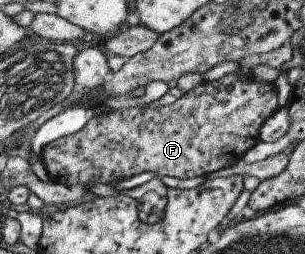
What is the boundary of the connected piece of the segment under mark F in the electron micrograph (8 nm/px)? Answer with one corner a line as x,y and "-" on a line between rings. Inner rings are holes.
235,72
227,74
212,82
203,82
189,90
174,103
166,106
154,107
152,104
145,106
110,110
101,117
93,117
85,127
75,133
60,137
48,143
39,154
49,179
53,182
72,186
82,186
93,183
109,183
129,179
139,173
155,173
157,178
178,177
191,179
201,177
228,168
242,159
243,154
258,145
259,130
278,109
277,88
254,77
242,80

